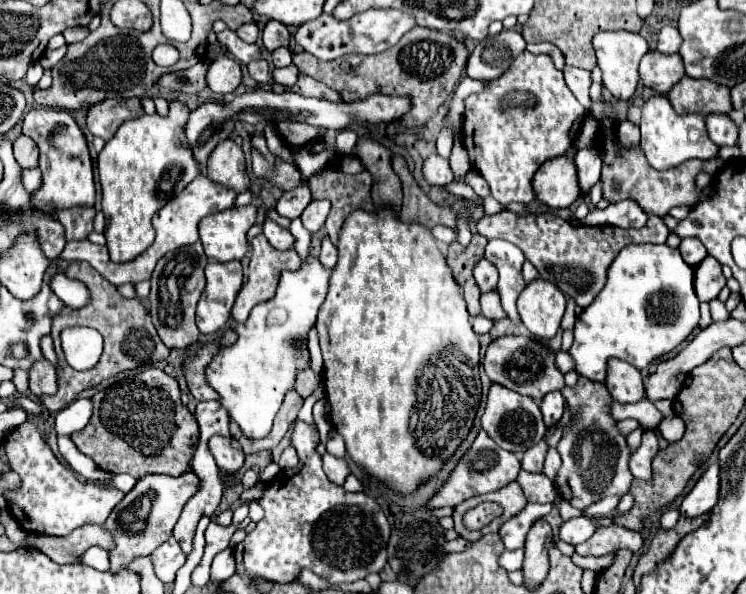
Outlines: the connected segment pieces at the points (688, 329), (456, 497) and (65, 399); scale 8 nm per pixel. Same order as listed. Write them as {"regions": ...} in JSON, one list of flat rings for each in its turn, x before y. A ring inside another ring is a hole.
{"regions":[[[644,243,626,245,608,269,606,287,600,291,594,303,576,317,574,343,568,353,576,363,578,375,588,377,592,381,604,381,610,359,628,361,638,371,642,371,652,361,668,355,682,341,686,341,700,319,700,301,694,293,692,277,694,269,682,261,678,249,672,249,668,245,644,245]],[[484,431,478,433,478,437,474,439,474,443,470,445,470,449,464,453,464,457,456,463,454,471,450,473,448,481,442,485,442,489,438,493,434,493,428,501,428,509,438,509,444,505,458,505,474,495,482,495,482,493,490,493,490,491,498,491,502,489,506,483,514,481,520,473,520,461,514,453,500,449]],[[80,261,80,263,70,263,64,271,66,277,82,281,88,291,90,291,90,303,80,307,80,309,70,309,64,307,60,313,56,313,52,317,52,339,54,339,54,351,58,357,58,391,54,395,40,395,38,401,42,403,44,409,58,413,60,409,64,409,66,405,70,405,84,389,96,387,102,379,108,379,116,373,128,371,128,369,136,369,148,363,158,363,162,359,168,357,170,349,162,343,162,339,158,337,148,311,144,309,144,305,138,299,124,299,118,289,108,283,92,265],[74,325,84,325,84,327,92,327,96,329,102,337,104,337,104,353,98,361,96,367,88,369,88,371,74,371,68,363,60,342,60,331,64,327,74,327]]]}

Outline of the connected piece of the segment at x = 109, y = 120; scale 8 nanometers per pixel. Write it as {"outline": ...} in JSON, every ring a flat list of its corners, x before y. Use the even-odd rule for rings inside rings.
{"outline":[[108,99,104,103,96,103,88,111,88,129,96,135,102,137,104,141,112,139,116,129,128,121,142,117,144,109,140,99]]}

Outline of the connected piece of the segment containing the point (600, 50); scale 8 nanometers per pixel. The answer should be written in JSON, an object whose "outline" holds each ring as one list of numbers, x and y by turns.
{"outline":[[606,31,596,35,594,49,598,57,598,67,602,69,602,83,604,87,622,101,628,101,638,85,638,63,648,53,648,43,640,33,630,31]]}

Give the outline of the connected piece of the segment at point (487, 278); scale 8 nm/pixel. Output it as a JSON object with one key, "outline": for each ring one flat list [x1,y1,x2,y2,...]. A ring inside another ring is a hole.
{"outline":[[486,259,476,263,476,267,474,267,474,279,476,279,476,283,478,283,482,293,496,289,496,269]]}

